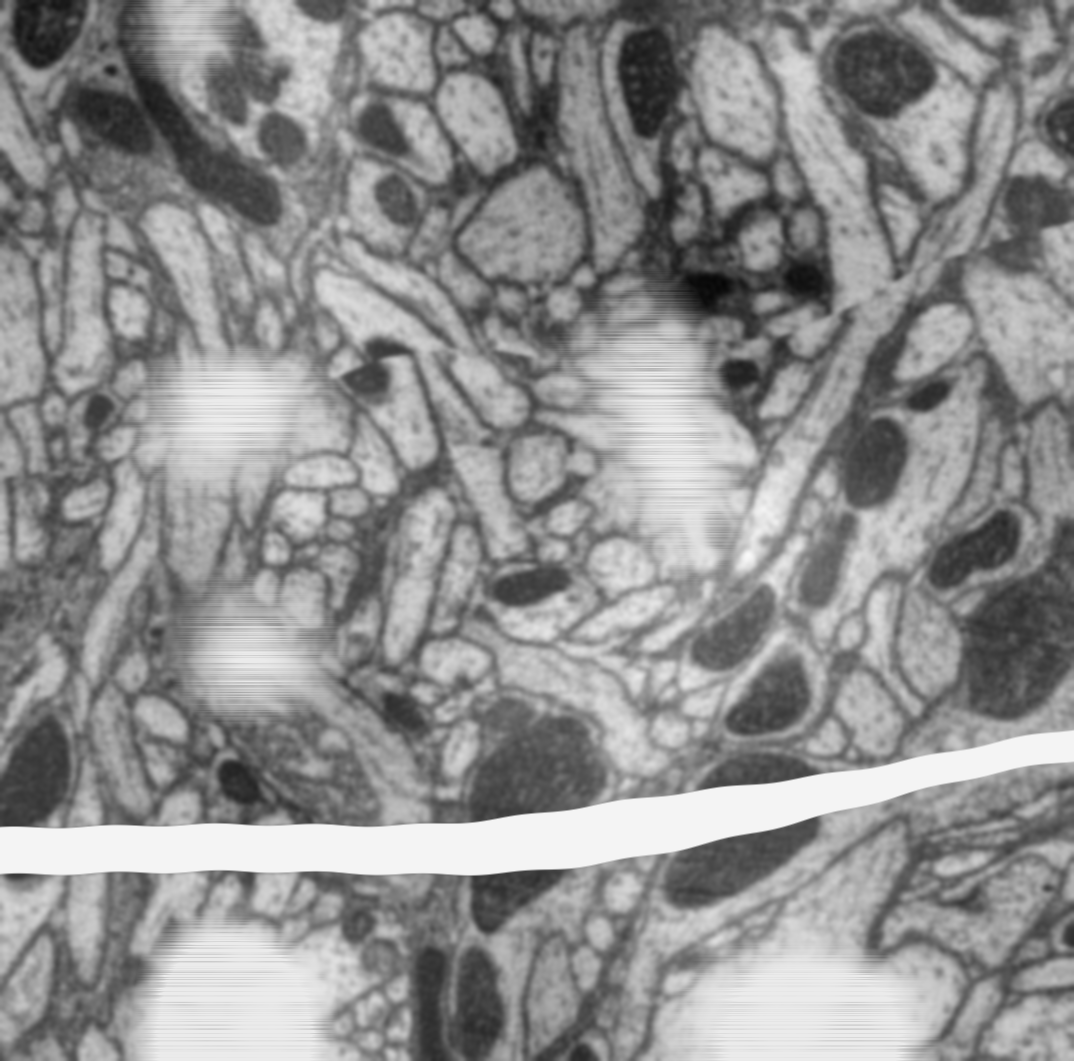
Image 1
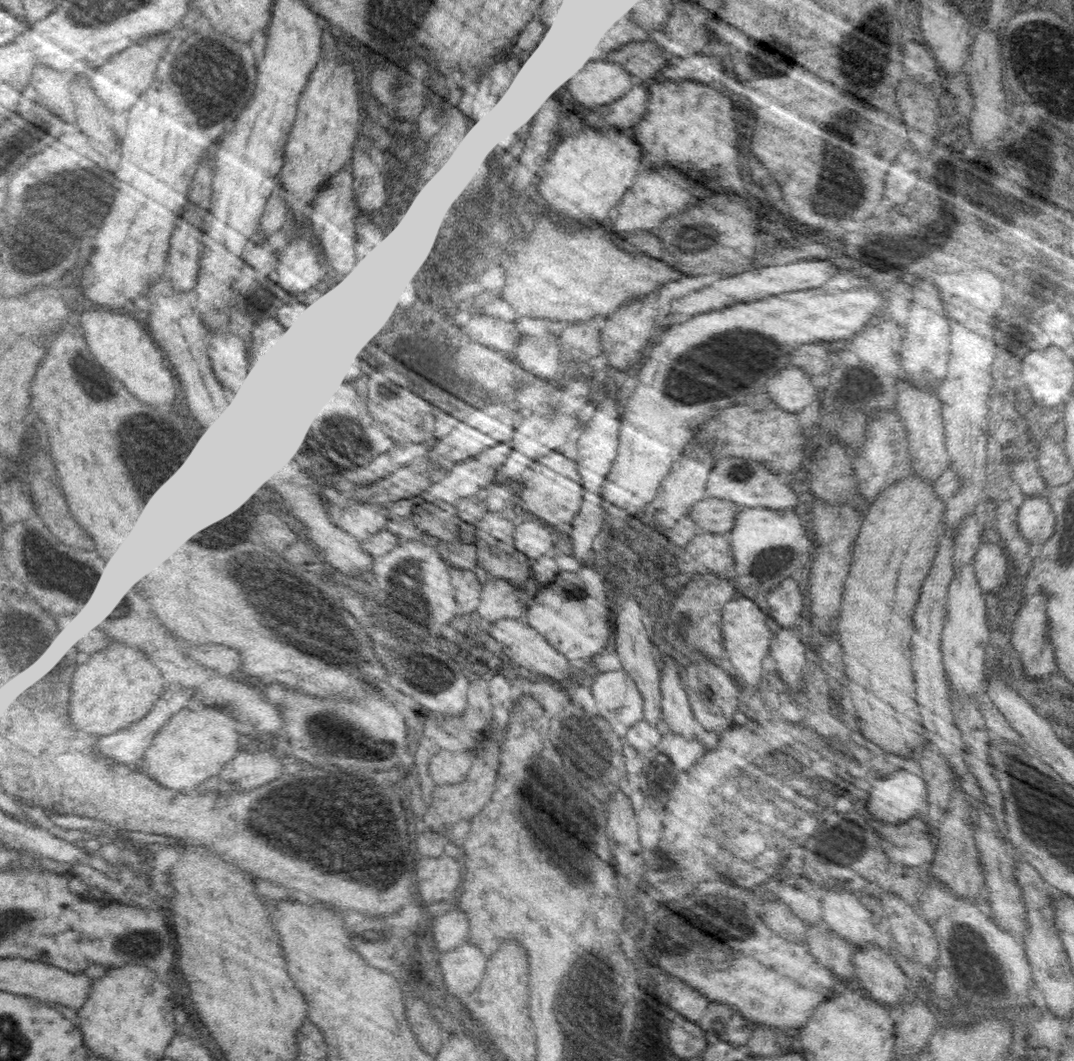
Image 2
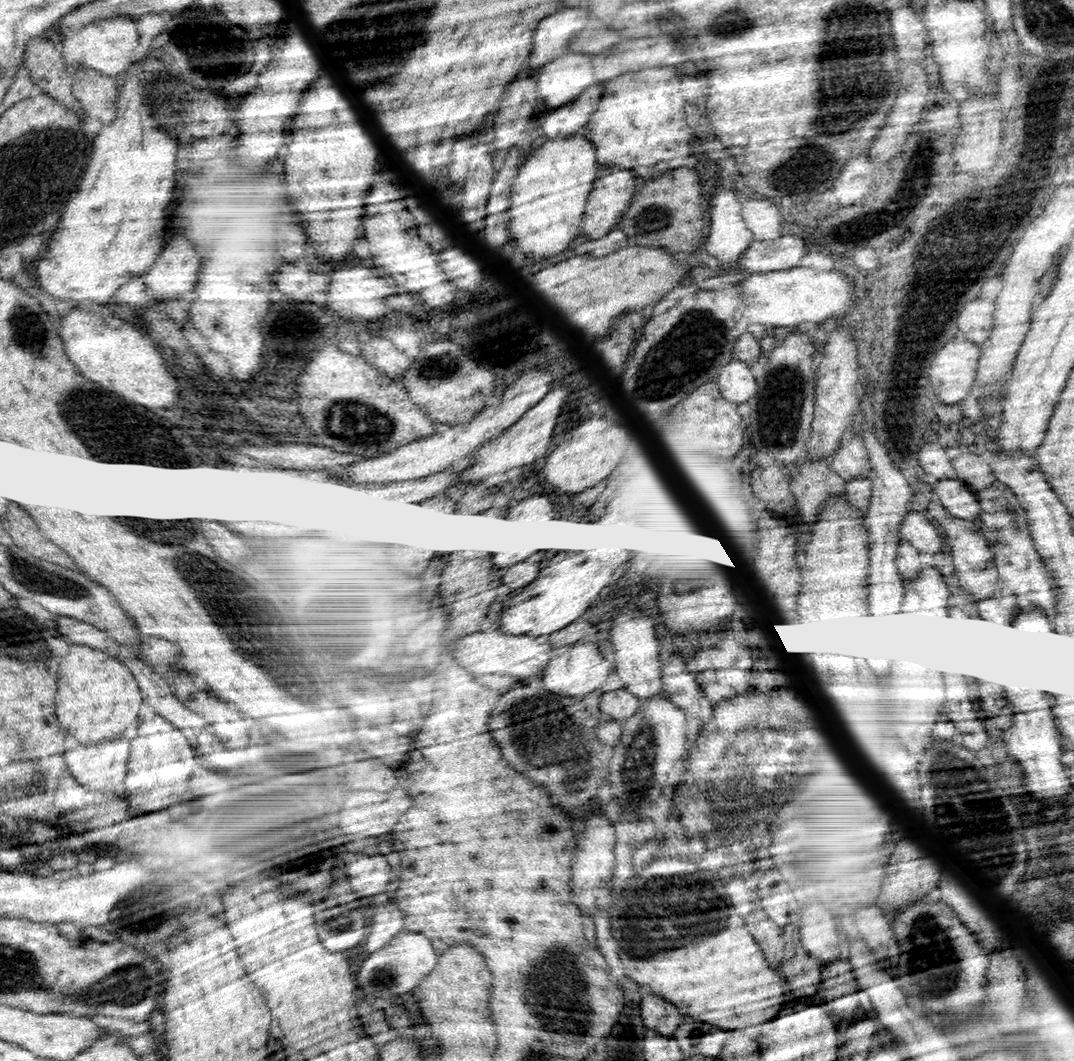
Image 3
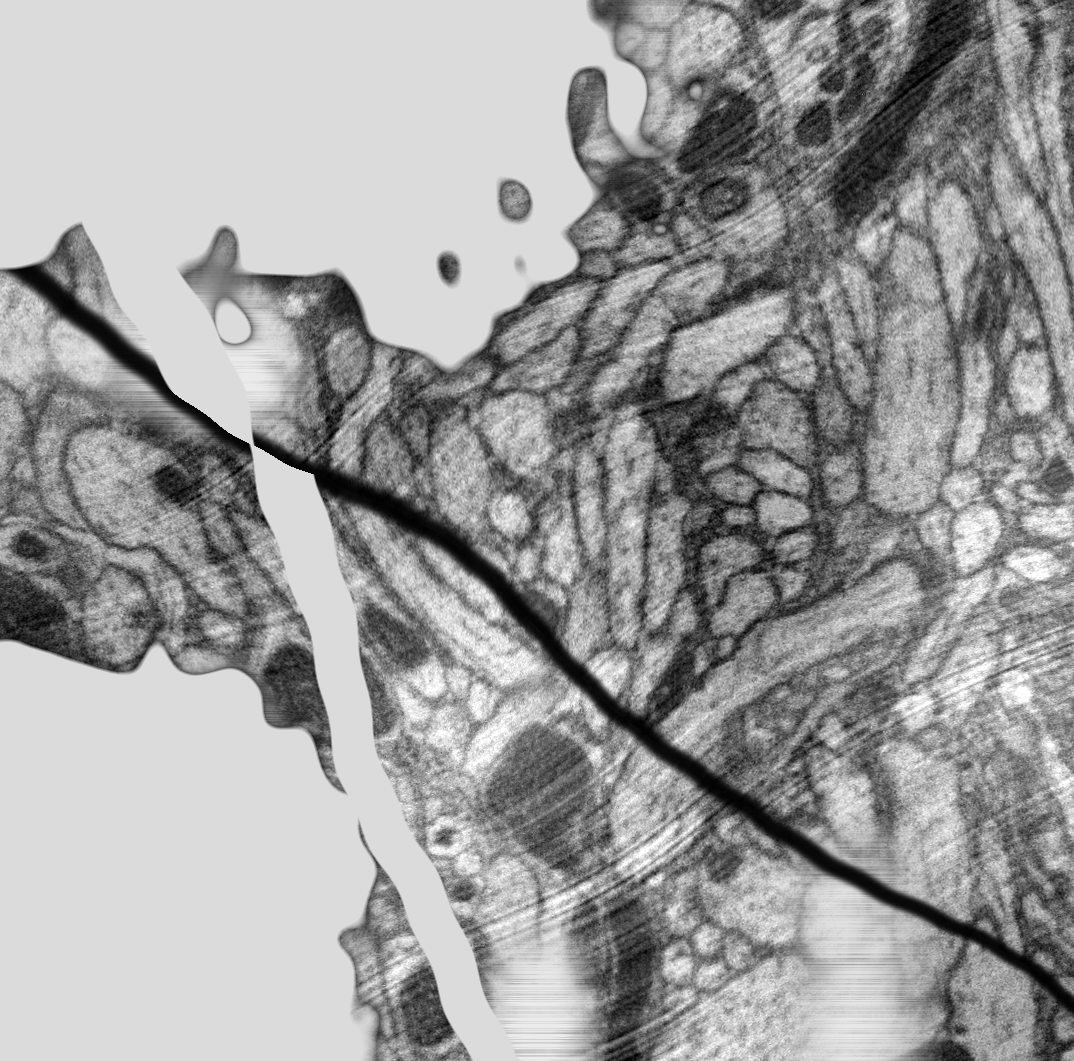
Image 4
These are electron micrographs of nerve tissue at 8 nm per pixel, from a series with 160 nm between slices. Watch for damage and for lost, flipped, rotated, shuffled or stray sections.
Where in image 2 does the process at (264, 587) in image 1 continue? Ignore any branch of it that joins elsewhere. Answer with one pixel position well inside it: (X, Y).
(789, 653)

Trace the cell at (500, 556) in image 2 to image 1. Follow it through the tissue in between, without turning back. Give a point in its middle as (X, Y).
(613, 490)

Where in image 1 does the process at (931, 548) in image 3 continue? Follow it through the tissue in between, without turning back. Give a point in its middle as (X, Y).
(78, 505)

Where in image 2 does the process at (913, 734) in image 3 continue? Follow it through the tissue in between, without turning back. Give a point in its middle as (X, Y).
(965, 636)

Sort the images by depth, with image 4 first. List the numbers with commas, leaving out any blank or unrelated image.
4, 1, 2, 3

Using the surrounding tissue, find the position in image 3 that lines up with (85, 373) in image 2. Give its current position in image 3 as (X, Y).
(42, 352)

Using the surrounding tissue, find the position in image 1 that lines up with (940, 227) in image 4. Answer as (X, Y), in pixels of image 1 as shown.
(174, 214)

